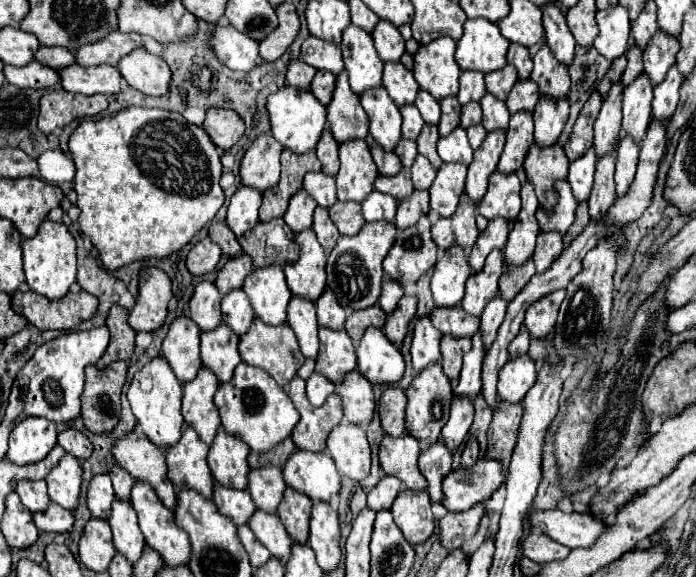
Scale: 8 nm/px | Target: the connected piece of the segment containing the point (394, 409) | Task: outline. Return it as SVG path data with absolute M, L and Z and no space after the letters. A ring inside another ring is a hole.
M387 388L379 402L379 416L385 434L393 438L405 436L405 410L407 410L407 396L401 388Z

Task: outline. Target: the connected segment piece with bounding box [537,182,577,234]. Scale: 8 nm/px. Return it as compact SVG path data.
M567 182L555 184L555 186L557 186L557 192L559 192L559 202L557 202L557 206L553 210L539 208L537 210L537 222L541 226L541 232L565 234L569 230L569 226L573 224L577 202L575 202Z

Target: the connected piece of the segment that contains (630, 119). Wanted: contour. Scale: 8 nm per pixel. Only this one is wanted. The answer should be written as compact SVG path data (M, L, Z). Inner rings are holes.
M641 74L623 90L623 130L637 144L641 144L651 124L651 100L653 86L647 80L647 74Z

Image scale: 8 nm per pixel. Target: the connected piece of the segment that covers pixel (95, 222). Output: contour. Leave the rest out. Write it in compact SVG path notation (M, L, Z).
M129 106L125 110L119 110L115 116L107 116L101 120L83 120L77 130L69 138L69 150L73 154L73 162L77 166L75 174L75 192L77 192L77 206L81 210L79 214L79 228L85 236L91 238L93 246L99 250L99 260L107 270L117 270L125 264L137 262L141 258L167 258L173 252L179 252L185 244L193 240L193 236L215 218L217 210L223 206L223 190L219 186L219 178L223 172L221 156L213 140L207 136L207 132L199 126L189 126L189 122L179 112L167 112L159 108L143 108L143 106Z

